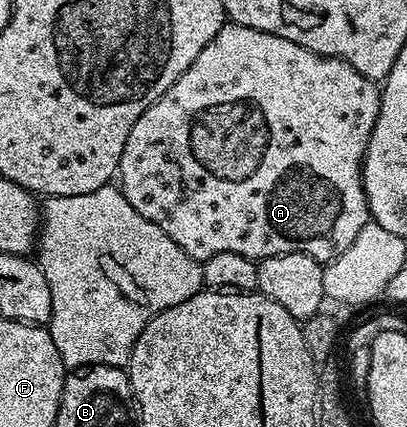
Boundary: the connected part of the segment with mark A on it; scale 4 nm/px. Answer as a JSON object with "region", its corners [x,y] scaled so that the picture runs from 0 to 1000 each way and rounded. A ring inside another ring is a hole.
{"region":[[[553,54],[486,126],[486,136],[477,136],[469,155],[351,262],[339,286],[329,286],[329,304],[319,304],[319,323],[310,323],[310,351],[300,351],[290,438],[305,452],[310,473],[319,473],[319,482],[329,482],[349,511],[378,520],[388,539],[437,567],[437,576],[479,609],[499,614],[526,604],[526,595],[572,590],[595,595],[614,611],[636,614],[658,600],[730,590],[762,595],[762,604],[789,614],[813,614],[860,585],[889,529],[909,520],[889,396],[894,354],[929,276],[934,218],[926,190],[880,173],[880,164],[870,164],[870,155],[845,141],[784,131],[752,108],[732,108],[732,98],[713,98],[713,89],[693,89],[683,80],[624,70],[592,56]]]}

